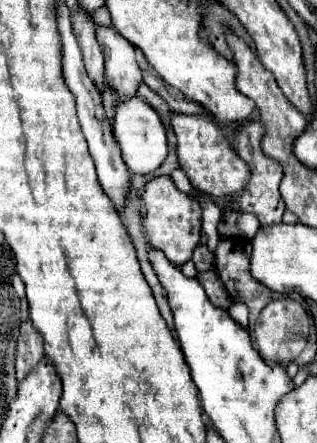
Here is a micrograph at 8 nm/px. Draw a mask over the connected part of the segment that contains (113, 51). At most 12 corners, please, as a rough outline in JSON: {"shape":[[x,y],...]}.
{"shape":[[97,26],[105,84],[117,98],[141,82],[135,46],[113,26]]}

